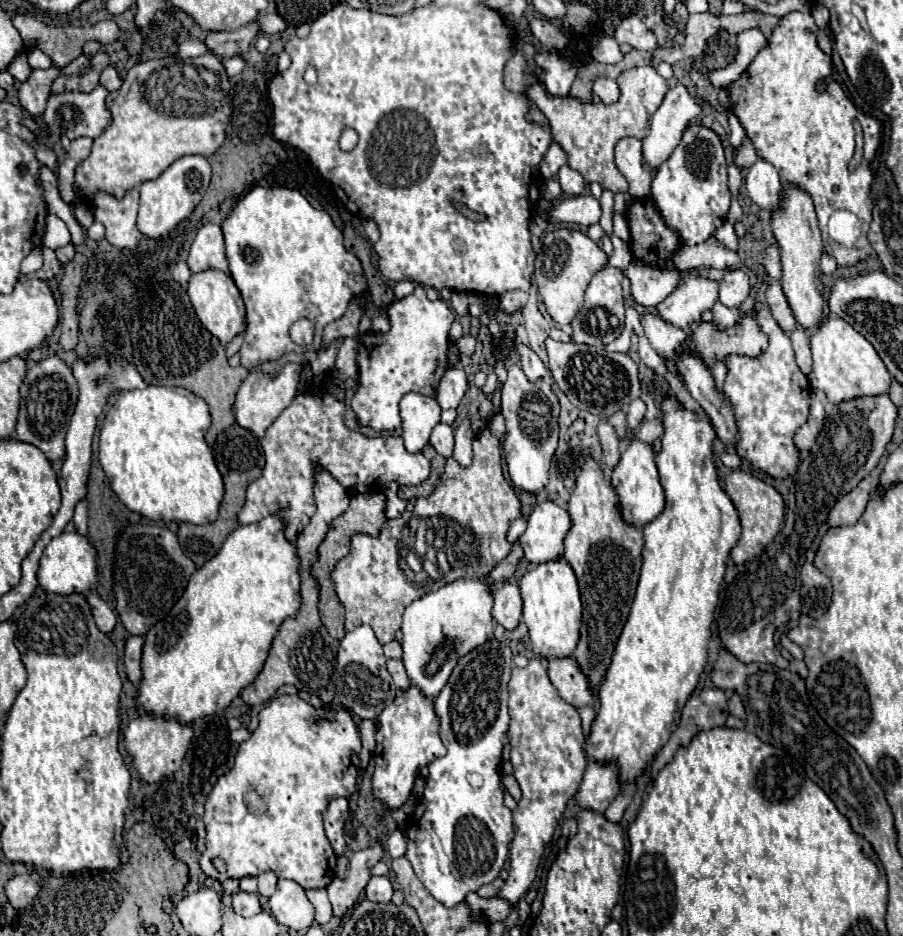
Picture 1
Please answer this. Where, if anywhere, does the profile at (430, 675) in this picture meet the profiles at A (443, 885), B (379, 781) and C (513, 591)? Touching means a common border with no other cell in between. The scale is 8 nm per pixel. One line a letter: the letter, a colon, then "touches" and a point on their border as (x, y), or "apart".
A: touches (457, 662)
B: touches (422, 691)
C: touches (492, 606)

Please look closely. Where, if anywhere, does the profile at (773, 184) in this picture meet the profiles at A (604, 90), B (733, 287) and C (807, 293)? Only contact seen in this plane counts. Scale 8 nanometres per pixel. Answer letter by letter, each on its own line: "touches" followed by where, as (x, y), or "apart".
A: apart
B: apart
C: touches (780, 201)

